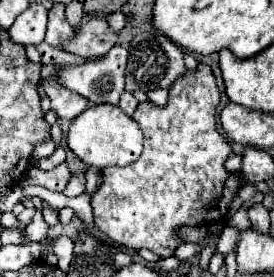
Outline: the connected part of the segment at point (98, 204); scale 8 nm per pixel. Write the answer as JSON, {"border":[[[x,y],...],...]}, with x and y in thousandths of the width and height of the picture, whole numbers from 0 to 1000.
{"border":[[[726,227],[719,264],[675,264],[617,321],[617,379],[573,386],[551,372],[507,372],[485,430],[522,473],[522,552],[464,603],[383,603],[376,668],[332,704],[332,747],[347,776],[347,812],[398,848],[420,877],[471,899],[551,899],[580,928],[624,928],[653,863],[631,848],[646,819],[763,812],[814,791],[836,762],[850,711],[880,675],[880,639],[821,610],[821,574],[850,552],[836,516],[799,487],[785,451],[785,401],[799,379],[799,321],[770,249]]]}

